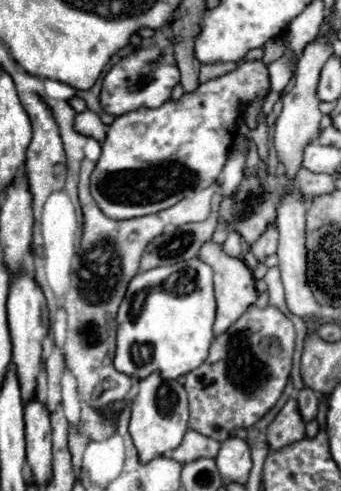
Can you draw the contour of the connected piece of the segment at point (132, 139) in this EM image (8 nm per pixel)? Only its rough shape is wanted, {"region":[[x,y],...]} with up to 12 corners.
{"region":[[264,61],[108,127],[90,193],[110,219],[210,187]]}

